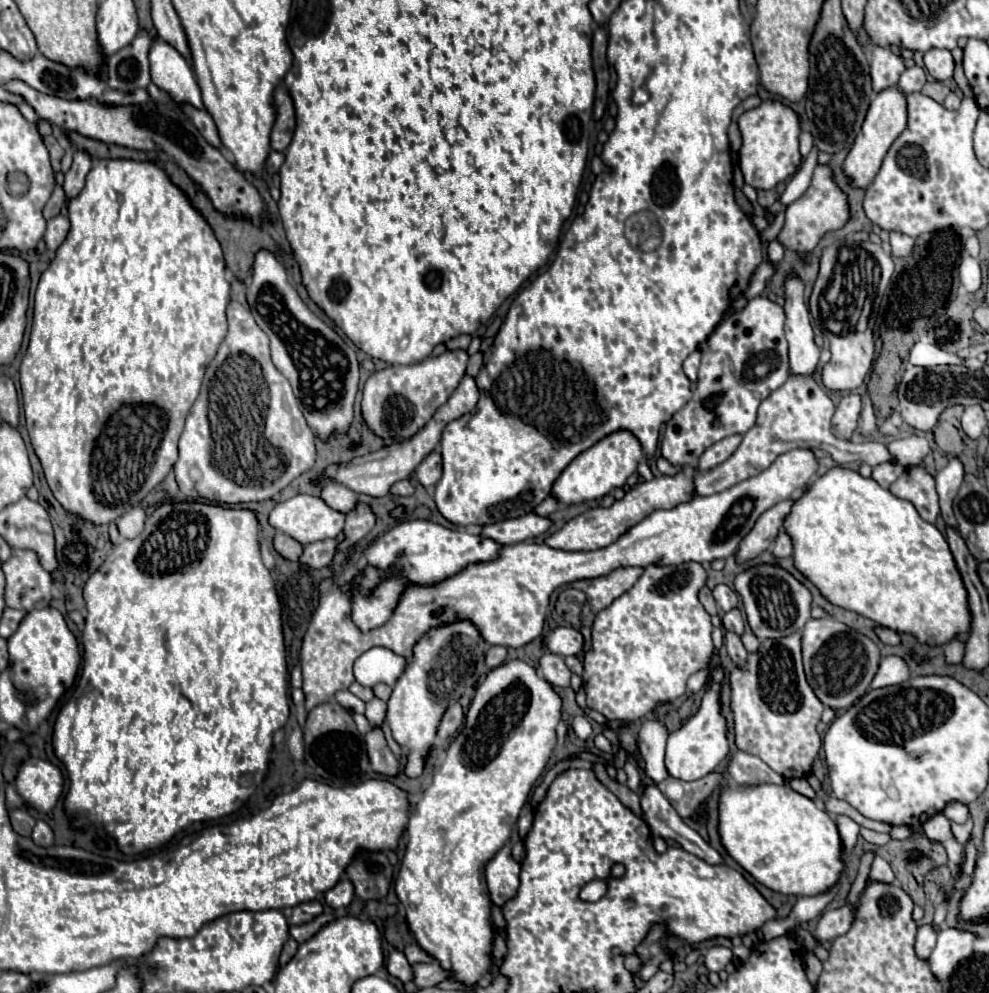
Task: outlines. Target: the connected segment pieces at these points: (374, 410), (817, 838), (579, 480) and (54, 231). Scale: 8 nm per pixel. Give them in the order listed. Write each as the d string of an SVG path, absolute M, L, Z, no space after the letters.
M446 350L442 356L438 356L438 358L430 356L420 364L408 364L408 366L394 364L394 366L388 366L384 370L374 372L364 384L364 398L362 398L364 420L382 438L390 438L390 434L410 438L432 418L436 408L442 406L450 398L450 394L456 390L458 382L466 374L466 364L468 364L468 352L466 350Z
M788 784L730 786L720 796L720 838L728 854L766 888L786 896L828 892L844 872L844 844L836 822Z
M628 430L612 432L610 436L604 436L602 440L598 440L598 444L594 444L586 452L578 454L564 468L564 472L552 486L552 496L556 496L560 502L564 502L568 506L580 504L584 500L602 498L604 494L612 492L614 488L620 488L626 484L628 476L636 470L640 458L642 458L642 444L632 432L628 432Z
M56 216L56 218L48 220L48 228L44 234L48 252L56 252L62 246L62 240L66 240L66 232L70 232L68 216Z

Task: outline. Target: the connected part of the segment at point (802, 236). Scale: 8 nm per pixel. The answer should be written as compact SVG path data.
M816 166L810 188L796 202L792 202L786 208L786 222L778 234L778 242L782 246L794 250L796 254L804 256L804 262L808 264L810 260L806 258L806 254L818 246L822 236L826 236L828 232L844 228L848 220L850 220L848 194L832 180L832 168L830 166Z

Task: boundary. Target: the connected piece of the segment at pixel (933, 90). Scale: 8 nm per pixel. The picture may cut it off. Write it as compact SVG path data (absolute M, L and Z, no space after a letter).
M926 82L920 92L922 92L924 96L930 96L932 100L938 100L940 104L942 104L944 98L950 94L950 90L948 90L942 82Z

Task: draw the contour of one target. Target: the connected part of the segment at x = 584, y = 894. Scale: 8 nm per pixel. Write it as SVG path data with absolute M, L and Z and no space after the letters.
M594 880L582 888L579 897L583 901L595 902L606 894L607 888L607 880Z

